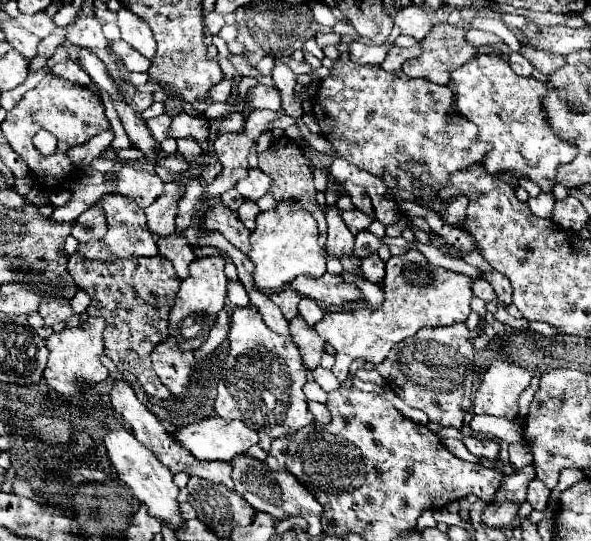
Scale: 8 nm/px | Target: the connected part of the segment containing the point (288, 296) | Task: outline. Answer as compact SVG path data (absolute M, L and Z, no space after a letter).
M283 288L283 290L271 292L269 298L273 300L273 304L277 304L277 306L281 308L281 312L283 312L283 316L285 316L287 320L293 320L293 318L297 316L297 304L299 304L301 296L299 296L295 290Z

